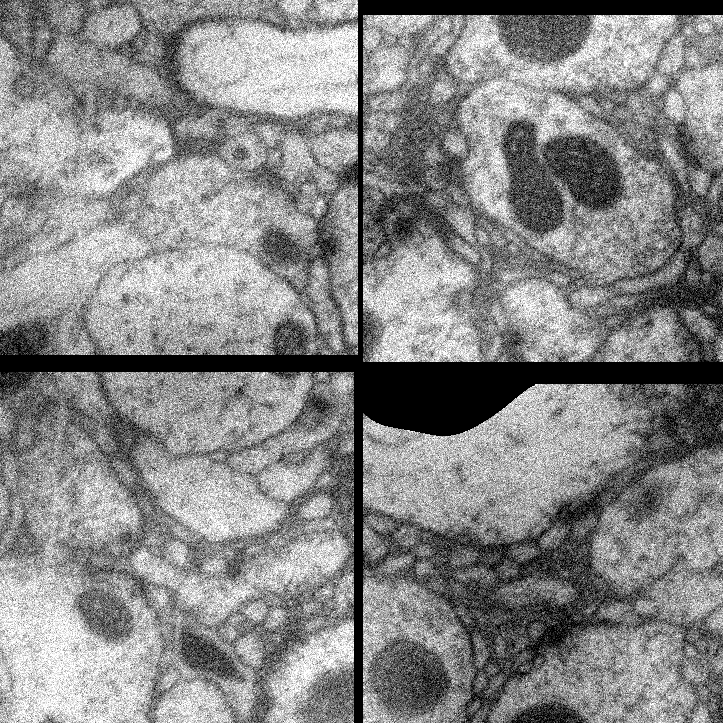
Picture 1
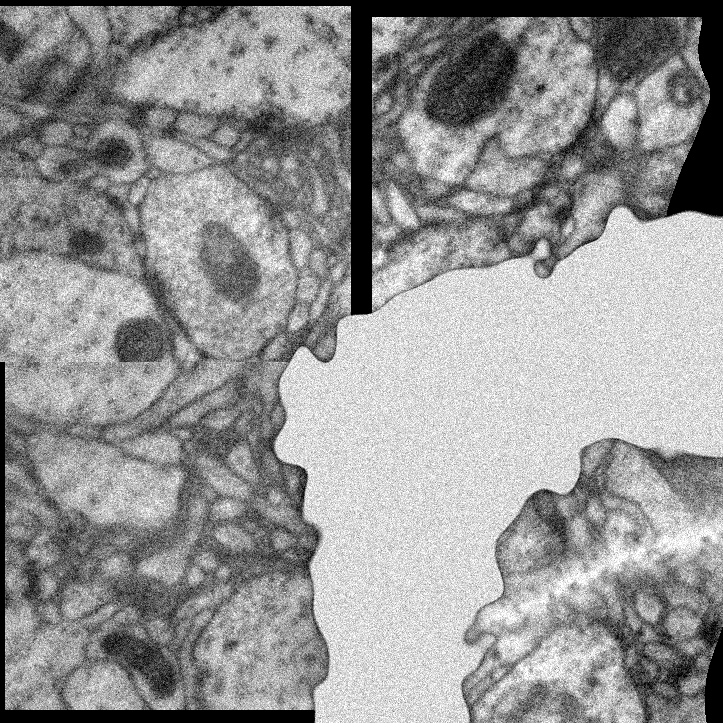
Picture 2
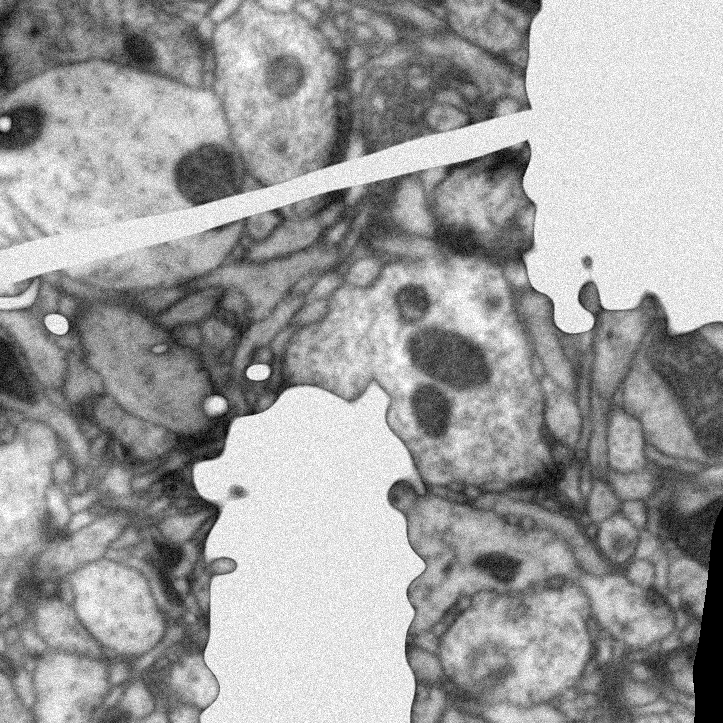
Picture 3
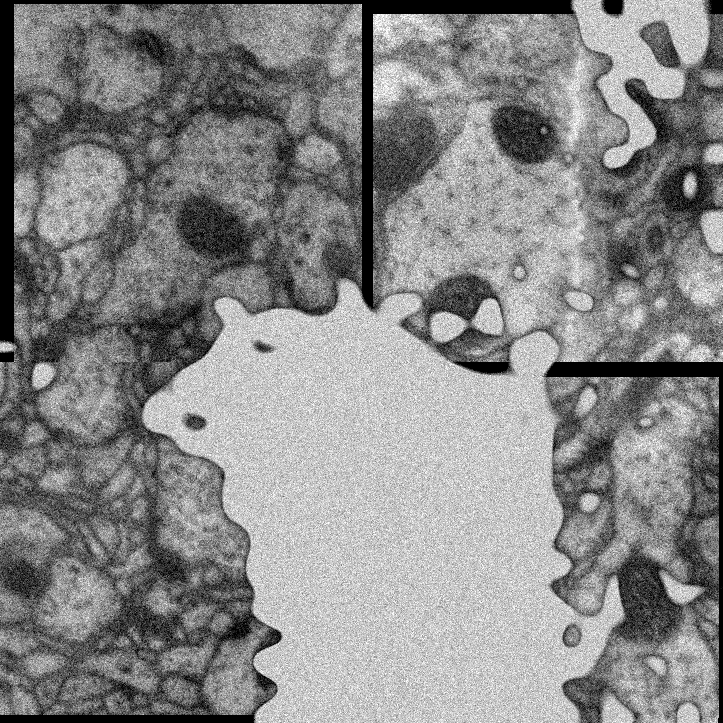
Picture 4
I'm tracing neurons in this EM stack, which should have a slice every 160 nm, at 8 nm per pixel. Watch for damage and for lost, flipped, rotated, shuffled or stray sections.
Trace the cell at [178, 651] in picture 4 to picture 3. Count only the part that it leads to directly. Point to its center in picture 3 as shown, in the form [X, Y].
[617, 537]

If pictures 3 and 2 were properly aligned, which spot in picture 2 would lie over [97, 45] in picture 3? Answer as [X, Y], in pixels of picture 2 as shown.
[20, 232]

